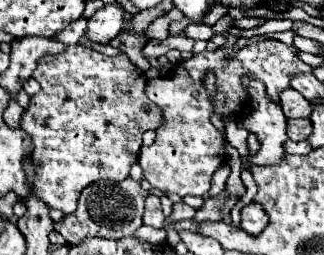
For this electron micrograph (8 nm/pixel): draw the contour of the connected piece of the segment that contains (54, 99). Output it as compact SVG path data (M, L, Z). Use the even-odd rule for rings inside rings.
M75 44L59 56L43 58L35 68L33 78L41 84L41 92L31 96L31 104L23 114L21 128L33 140L33 162L37 168L35 192L51 208L71 214L77 208L81 190L87 188L91 182L119 182L129 176L131 164L137 162L143 132L157 130L163 124L163 112L159 112L157 104L147 100L147 78L137 66L131 64L125 54L111 58Z

